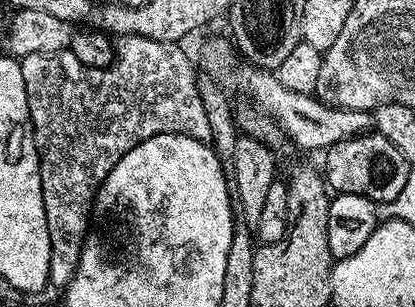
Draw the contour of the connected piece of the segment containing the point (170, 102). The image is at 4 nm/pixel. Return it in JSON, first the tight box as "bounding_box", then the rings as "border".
{"bounding_box":[21,35,210,289],"border":[[[124,35],[114,44],[115,62],[109,67],[86,67],[77,61],[77,57],[70,51],[60,51],[57,55],[25,55],[21,59],[21,77],[25,77],[25,93],[29,97],[29,113],[31,124],[35,126],[35,148],[39,150],[39,172],[41,173],[41,189],[43,190],[43,204],[45,205],[45,221],[49,225],[49,283],[53,288],[65,289],[71,284],[73,273],[77,269],[77,261],[81,257],[83,242],[87,239],[87,233],[93,223],[93,204],[99,187],[105,181],[109,169],[129,153],[141,141],[145,141],[154,135],[161,133],[177,133],[188,135],[194,139],[210,140],[209,116],[205,113],[205,105],[201,101],[199,92],[199,79],[195,75],[195,67],[191,59],[182,51],[179,43],[162,43],[153,41],[149,37],[140,35]]]}

